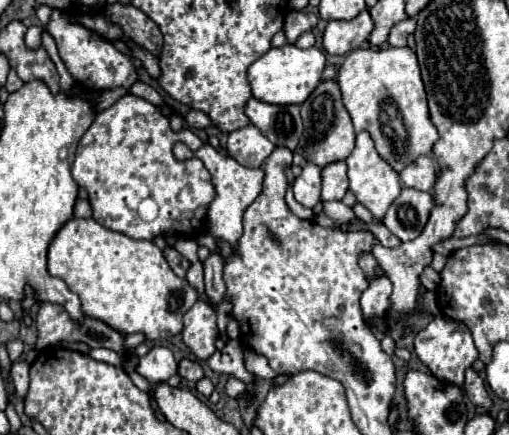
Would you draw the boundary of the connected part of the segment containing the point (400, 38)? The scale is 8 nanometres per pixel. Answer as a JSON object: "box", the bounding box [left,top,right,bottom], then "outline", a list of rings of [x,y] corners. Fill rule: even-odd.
{"box":[387,19,415,47],"outline":[[[405,19],[405,21],[399,21],[391,27],[389,31],[389,39],[387,43],[393,45],[393,47],[403,47],[407,43],[407,35],[415,31],[415,19]]]}

